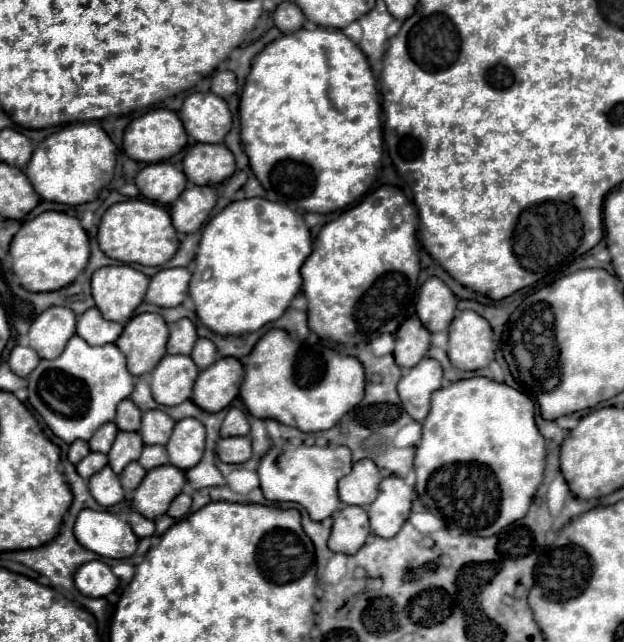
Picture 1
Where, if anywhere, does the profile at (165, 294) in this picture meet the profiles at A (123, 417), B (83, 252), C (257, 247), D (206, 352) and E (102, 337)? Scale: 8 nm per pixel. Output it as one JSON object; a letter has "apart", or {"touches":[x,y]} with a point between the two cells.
{"A":"apart","B":"apart","C":{"touches":[188,283]},"D":"apart","E":"apart"}

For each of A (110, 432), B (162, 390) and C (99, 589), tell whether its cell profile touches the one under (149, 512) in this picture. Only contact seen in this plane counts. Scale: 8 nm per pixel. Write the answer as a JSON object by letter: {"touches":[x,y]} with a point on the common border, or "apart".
{"A":"apart","B":"apart","C":"apart"}

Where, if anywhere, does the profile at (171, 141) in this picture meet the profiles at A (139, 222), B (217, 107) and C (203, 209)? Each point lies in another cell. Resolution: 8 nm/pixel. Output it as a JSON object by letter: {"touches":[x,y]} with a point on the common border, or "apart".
{"A":"apart","B":{"touches":[183,126]},"C":"apart"}

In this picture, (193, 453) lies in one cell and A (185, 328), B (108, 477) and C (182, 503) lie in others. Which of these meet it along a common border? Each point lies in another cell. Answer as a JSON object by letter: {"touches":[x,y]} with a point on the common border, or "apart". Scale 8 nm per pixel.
{"A":"apart","B":"apart","C":"apart"}

